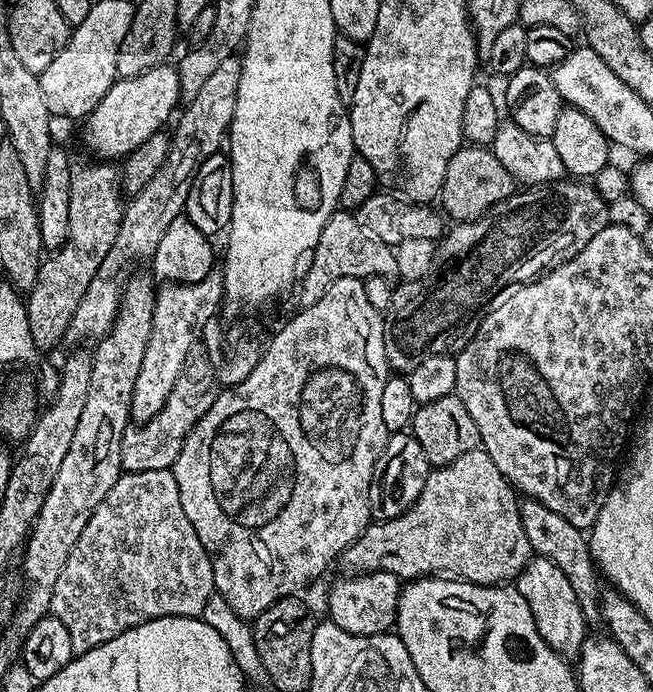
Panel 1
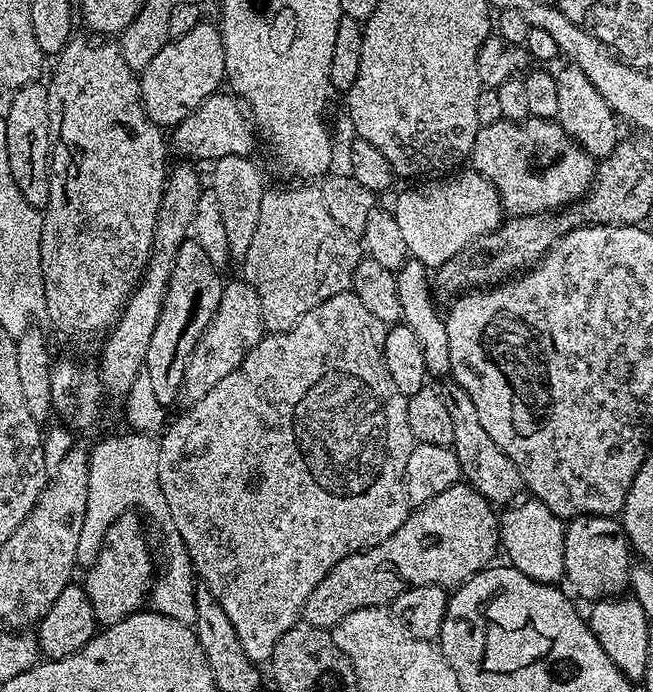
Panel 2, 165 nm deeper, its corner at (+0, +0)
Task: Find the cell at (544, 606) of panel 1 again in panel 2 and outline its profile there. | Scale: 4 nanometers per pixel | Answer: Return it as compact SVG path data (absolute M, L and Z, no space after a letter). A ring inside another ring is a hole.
M521 499L499 513L503 555L505 552L508 555L507 563L522 574L526 574L526 578L538 584L559 585L564 579L565 521L555 516L541 500L527 499Z

